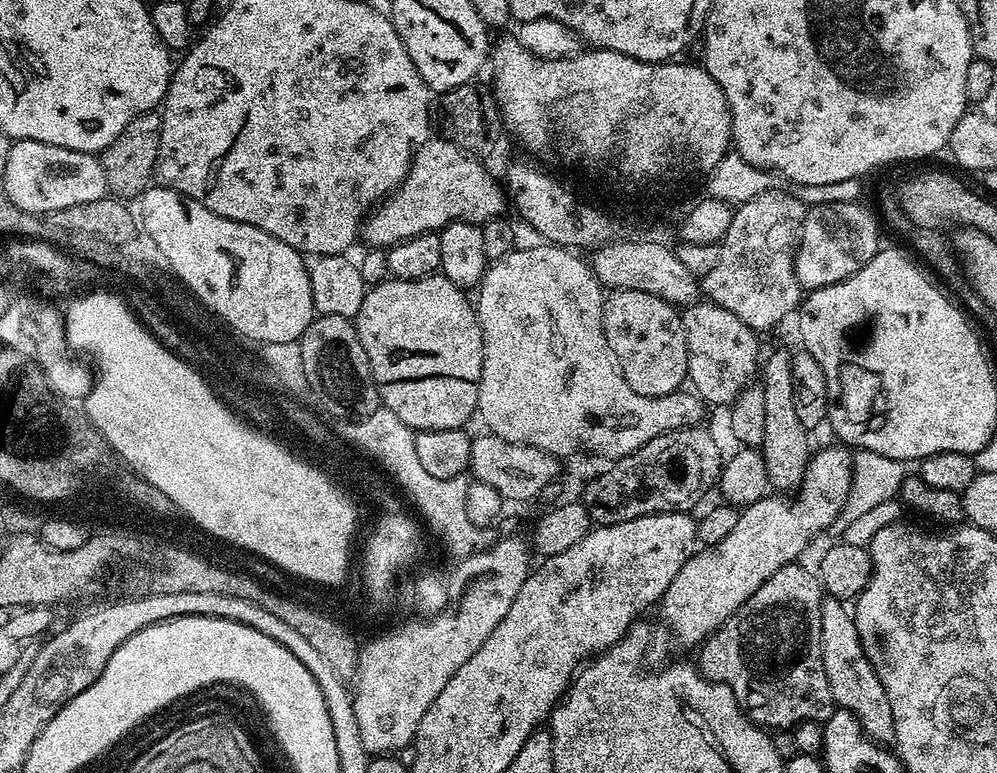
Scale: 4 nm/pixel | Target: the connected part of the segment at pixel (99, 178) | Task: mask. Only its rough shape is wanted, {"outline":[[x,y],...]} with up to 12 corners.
{"outline":[[15,141],[3,195],[49,213],[109,195],[99,155]]}

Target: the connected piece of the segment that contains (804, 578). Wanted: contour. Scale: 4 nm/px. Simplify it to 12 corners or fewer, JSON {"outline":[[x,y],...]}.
{"outline":[[782,566],[699,645],[765,730],[837,712],[819,575]]}

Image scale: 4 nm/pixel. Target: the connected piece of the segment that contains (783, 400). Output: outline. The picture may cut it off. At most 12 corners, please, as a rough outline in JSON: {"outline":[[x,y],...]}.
{"outline":[[792,356],[762,364],[771,487],[800,487],[810,429],[798,422]]}

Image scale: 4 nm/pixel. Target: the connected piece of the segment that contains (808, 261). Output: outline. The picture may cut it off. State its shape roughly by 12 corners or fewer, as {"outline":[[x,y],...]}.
{"outline":[[860,202],[817,204],[798,224],[801,289],[850,278],[880,251]]}

